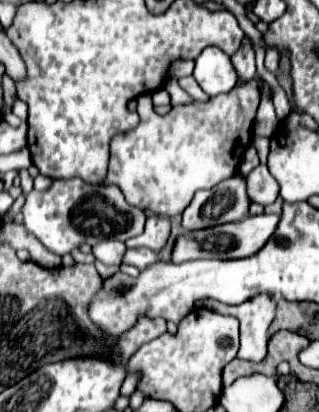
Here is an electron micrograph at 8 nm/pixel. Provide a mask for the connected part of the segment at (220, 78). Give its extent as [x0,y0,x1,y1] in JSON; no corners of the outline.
[194,47,238,97]

